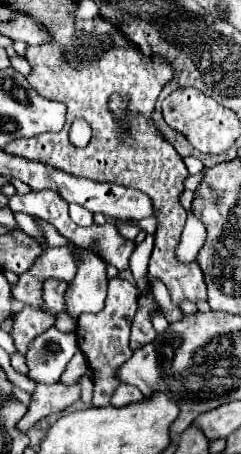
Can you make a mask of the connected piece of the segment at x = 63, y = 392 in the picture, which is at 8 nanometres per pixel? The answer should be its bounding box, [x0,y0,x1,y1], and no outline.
[16,382,80,432]

